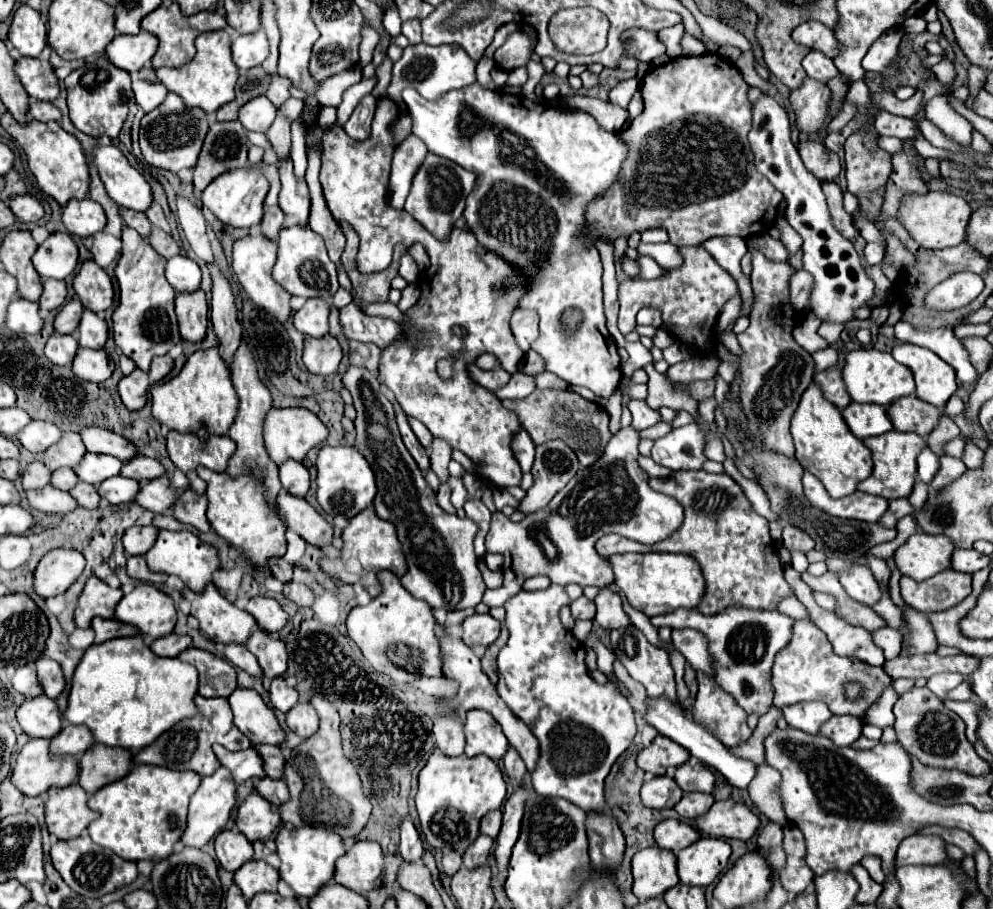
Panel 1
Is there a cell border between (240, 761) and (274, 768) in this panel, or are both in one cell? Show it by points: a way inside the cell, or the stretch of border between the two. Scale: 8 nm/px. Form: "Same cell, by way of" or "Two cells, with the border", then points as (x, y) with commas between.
Two cells, with the border (252, 747), (259, 753), (259, 756), (261, 756), (263, 761), (263, 768), (265, 769), (266, 775)

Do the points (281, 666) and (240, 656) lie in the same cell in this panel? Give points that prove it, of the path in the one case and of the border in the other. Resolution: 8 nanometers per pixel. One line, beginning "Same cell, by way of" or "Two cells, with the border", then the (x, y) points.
Two cells, with the border (246, 644), (249, 652), (257, 658), (257, 662), (262, 670), (262, 676)

